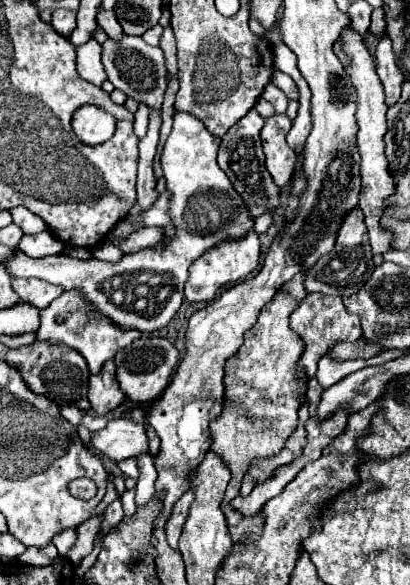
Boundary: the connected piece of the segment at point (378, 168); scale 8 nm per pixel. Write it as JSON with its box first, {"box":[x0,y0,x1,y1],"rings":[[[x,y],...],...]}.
{"box":[340,25,394,253],"rings":[[[348,25],[340,33],[340,47],[348,59],[348,65],[344,65],[344,73],[348,75],[350,83],[356,89],[356,123],[358,123],[358,133],[356,133],[356,147],[360,153],[360,177],[362,177],[362,191],[360,191],[360,203],[358,207],[364,211],[366,217],[366,227],[370,235],[370,245],[374,253],[386,253],[390,249],[392,237],[384,229],[380,229],[378,221],[382,215],[382,209],[386,207],[386,197],[394,193],[394,181],[390,181],[388,173],[388,161],[384,157],[384,133],[386,133],[386,103],[384,103],[384,89],[382,83],[376,75],[376,65],[374,59],[370,57],[362,37]]]}

